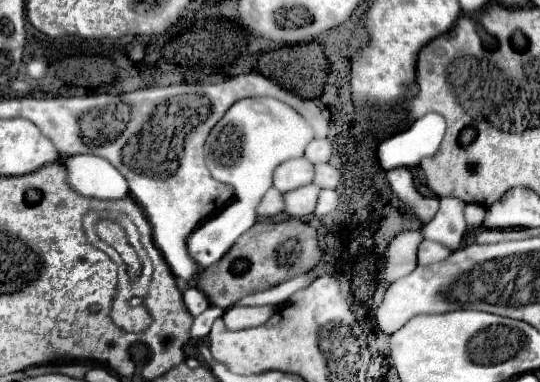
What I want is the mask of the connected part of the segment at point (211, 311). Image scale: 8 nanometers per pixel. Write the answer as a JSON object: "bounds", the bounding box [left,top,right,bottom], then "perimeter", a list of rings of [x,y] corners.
{"bounds":[192,307,224,339],"perimeter":[[[208,307],[202,315],[194,317],[194,325],[192,325],[192,339],[204,339],[210,333],[212,323],[216,321],[216,317],[222,317],[224,309],[220,307]]]}

